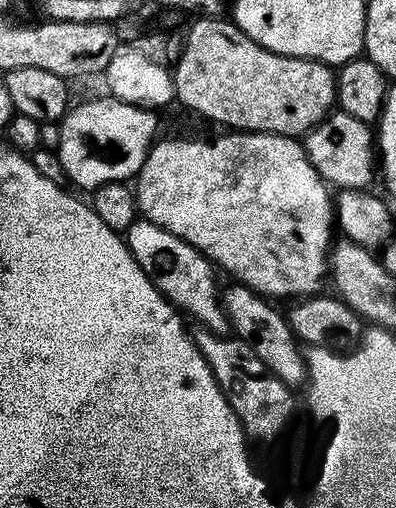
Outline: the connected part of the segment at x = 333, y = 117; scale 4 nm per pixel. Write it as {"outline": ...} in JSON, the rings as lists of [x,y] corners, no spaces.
{"outline":[[[333,112],[307,134],[303,135],[302,145],[308,154],[310,164],[319,172],[325,183],[340,190],[364,190],[372,182],[372,173],[377,173],[378,158],[374,153],[374,130],[371,125],[343,112]]]}

